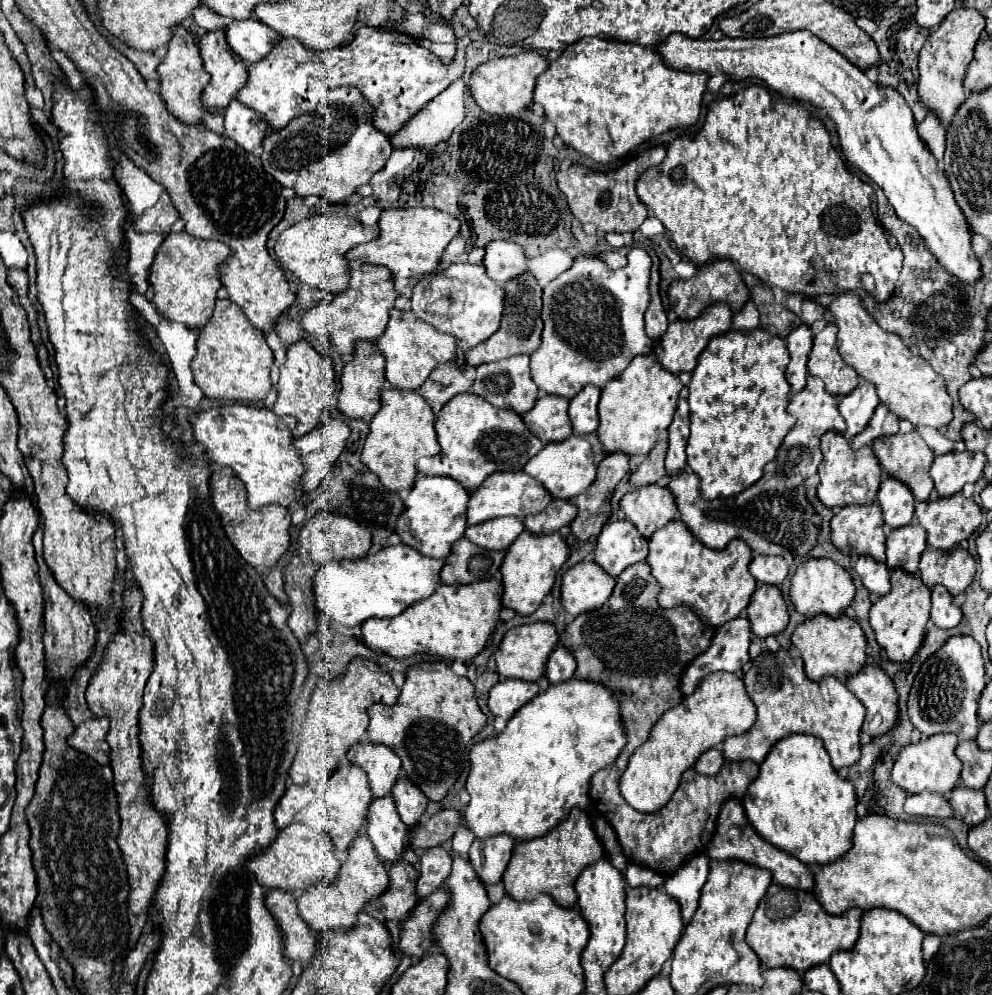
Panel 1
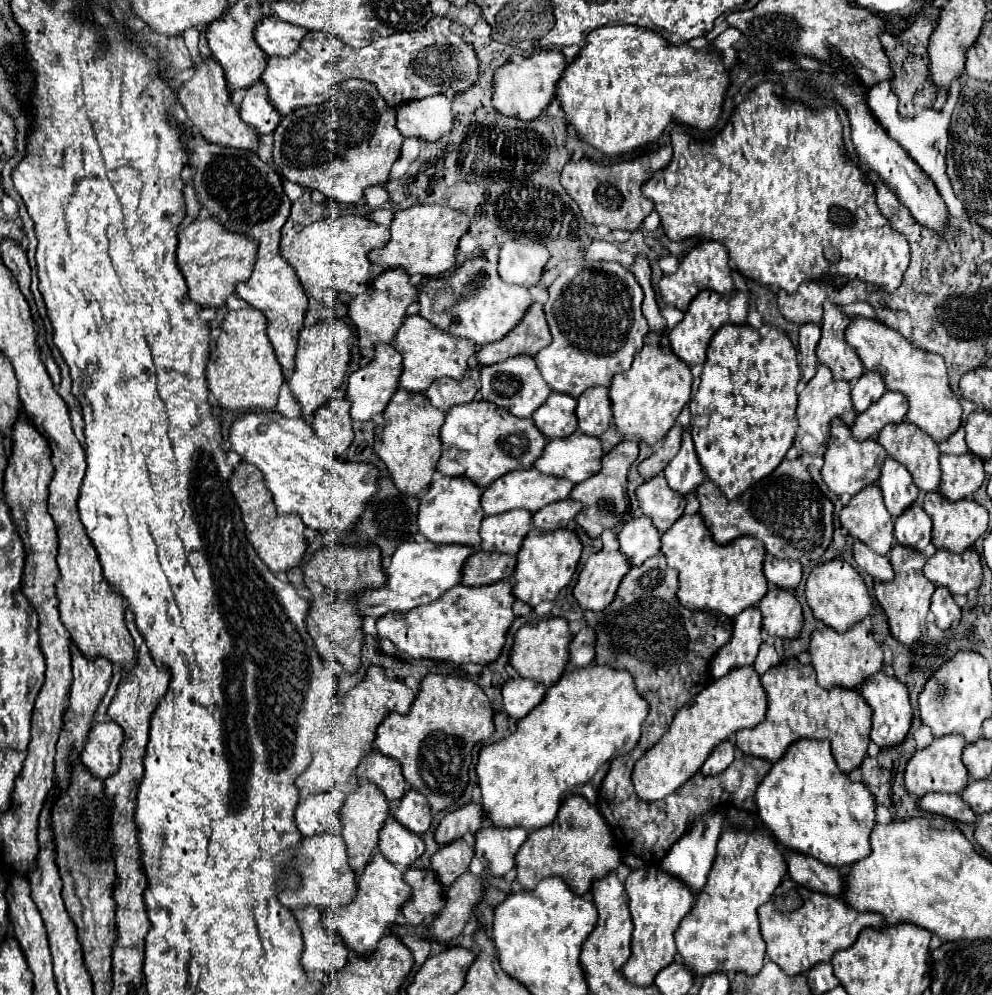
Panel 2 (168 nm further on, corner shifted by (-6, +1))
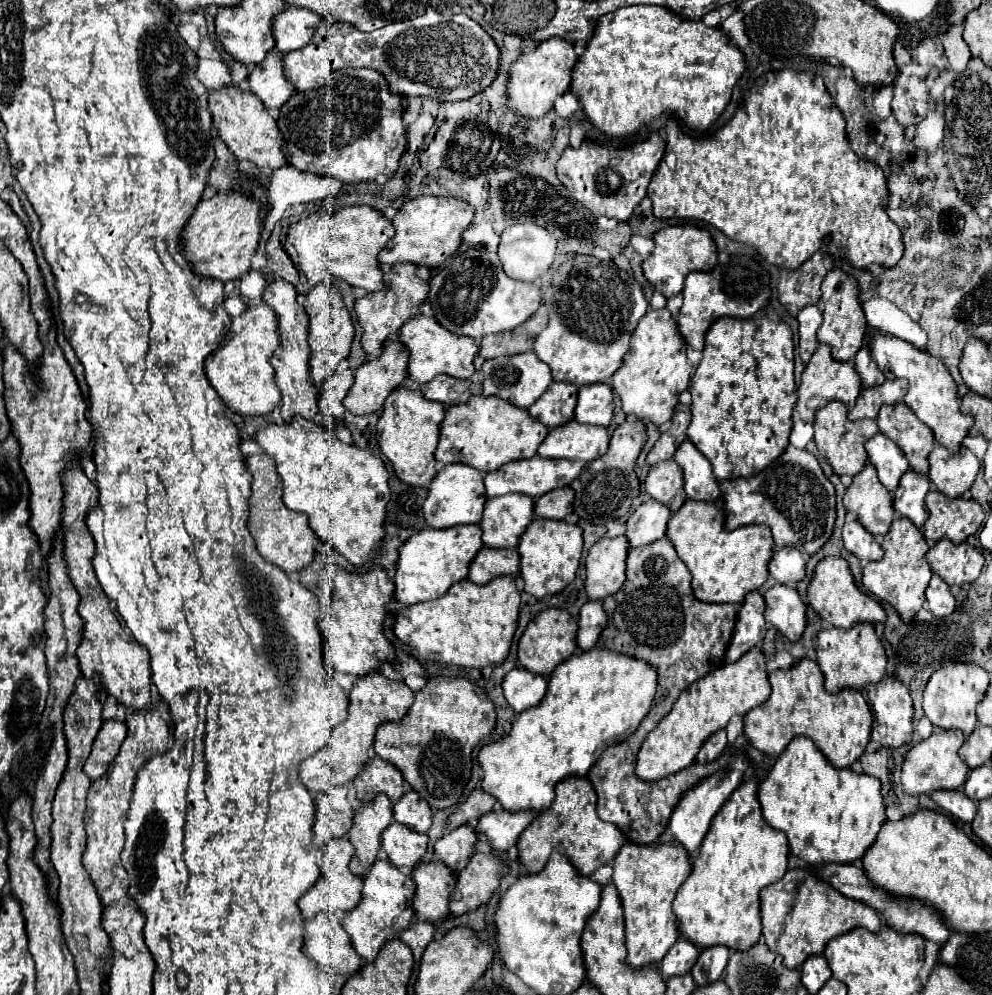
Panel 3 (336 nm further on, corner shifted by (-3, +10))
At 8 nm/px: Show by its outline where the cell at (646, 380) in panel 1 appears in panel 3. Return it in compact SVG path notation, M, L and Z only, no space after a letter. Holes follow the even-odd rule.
M668 309L648 311L636 333L632 333L632 345L624 357L624 365L612 375L612 387L622 399L626 415L636 419L648 419L656 425L664 425L672 419L678 397L688 389L690 373L694 365L686 357L686 343L678 331L676 319Z

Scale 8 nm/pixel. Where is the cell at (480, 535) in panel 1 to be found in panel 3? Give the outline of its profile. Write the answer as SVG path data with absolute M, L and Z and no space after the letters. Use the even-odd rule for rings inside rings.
M520 493L488 499L480 521L482 541L488 547L516 547L524 529L534 519L532 505L534 499L520 497Z

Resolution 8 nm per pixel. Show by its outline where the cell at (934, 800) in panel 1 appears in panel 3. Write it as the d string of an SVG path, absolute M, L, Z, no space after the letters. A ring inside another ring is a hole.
M960 789L958 791L936 791L932 793L932 801L938 803L946 813L958 817L964 823L970 823L976 815L976 803L968 799Z

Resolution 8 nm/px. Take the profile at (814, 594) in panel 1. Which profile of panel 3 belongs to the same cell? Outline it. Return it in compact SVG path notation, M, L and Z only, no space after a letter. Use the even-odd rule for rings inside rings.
M826 557L824 561L820 561L816 565L816 573L812 583L808 585L808 601L812 605L812 609L830 625L840 627L840 629L850 629L856 623L884 623L886 621L886 611L882 609L882 605L872 599L870 595L862 593L856 585L854 585L854 577L848 569L846 559L842 557Z

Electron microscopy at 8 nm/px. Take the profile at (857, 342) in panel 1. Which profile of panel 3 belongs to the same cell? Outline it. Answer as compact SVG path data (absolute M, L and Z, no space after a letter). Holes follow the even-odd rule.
M874 333L872 337L868 337L868 343L872 347L872 357L876 359L878 367L886 375L886 379L898 379L898 377L908 379L908 393L904 397L904 403L916 413L916 417L922 423L926 423L932 429L936 441L940 445L944 445L946 449L952 449L952 453L956 449L960 449L962 439L968 435L970 427L974 425L974 419L960 413L956 383L954 383L952 375L948 373L948 369L942 365L942 361L932 357L930 353L916 349L914 345L910 345L898 337Z

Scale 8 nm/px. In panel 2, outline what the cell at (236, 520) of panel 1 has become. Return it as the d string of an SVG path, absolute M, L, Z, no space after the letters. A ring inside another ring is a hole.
M241 462L229 480L229 490L233 492L233 498L235 498L237 506L241 508L247 540L251 542L251 546L255 548L259 558L269 566L269 570L271 572L285 572L285 570L297 566L303 558L303 552L305 552L305 538L303 538L305 524L295 514L283 516L283 514L275 512L271 494L263 484L261 472L255 466Z

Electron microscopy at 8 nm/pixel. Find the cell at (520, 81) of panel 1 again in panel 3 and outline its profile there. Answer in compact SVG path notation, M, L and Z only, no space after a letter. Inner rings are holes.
M552 37L550 41L538 43L534 51L524 53L510 69L508 77L508 105L526 117L542 117L552 107L558 95L568 91L572 83L572 69L578 57L574 53L574 45L560 37Z

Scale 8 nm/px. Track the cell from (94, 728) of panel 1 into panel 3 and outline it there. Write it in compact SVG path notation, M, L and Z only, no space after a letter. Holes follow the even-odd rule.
M114 719L102 723L102 729L92 745L92 753L84 765L84 773L92 781L100 779L106 773L108 765L114 761L120 745L122 745L124 737L126 737L126 723L114 721Z

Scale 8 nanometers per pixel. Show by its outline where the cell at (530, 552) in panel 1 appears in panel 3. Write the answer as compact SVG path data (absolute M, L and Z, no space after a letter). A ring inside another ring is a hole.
M534 519L520 539L518 553L520 575L526 583L524 591L538 599L542 599L544 595L556 595L564 591L576 577L582 555L582 529L578 525L568 525L564 521Z

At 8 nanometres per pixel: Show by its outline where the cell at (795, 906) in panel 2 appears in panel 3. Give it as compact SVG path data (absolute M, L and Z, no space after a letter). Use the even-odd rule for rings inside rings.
M790 869L778 883L768 885L762 893L762 935L766 945L782 955L788 969L798 969L808 957L820 955L826 943L854 927L880 931L880 917L868 905L848 899L832 885L808 869Z

